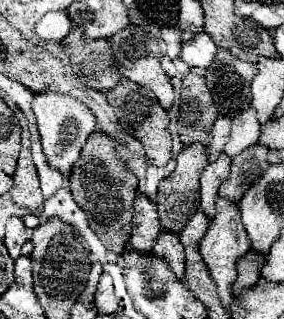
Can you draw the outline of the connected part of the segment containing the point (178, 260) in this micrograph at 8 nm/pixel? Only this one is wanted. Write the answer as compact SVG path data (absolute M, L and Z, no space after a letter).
M162 231L162 233L158 235L158 241L154 243L152 253L154 253L156 257L168 261L170 267L172 267L172 271L176 273L176 277L178 277L180 281L184 281L184 247L182 247L178 235Z

